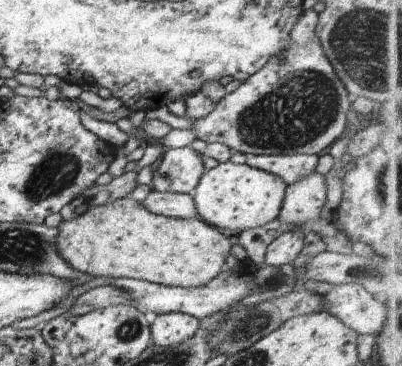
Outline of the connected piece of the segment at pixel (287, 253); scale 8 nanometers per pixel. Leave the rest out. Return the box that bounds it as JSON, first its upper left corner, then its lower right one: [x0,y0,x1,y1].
[265,229,304,266]

